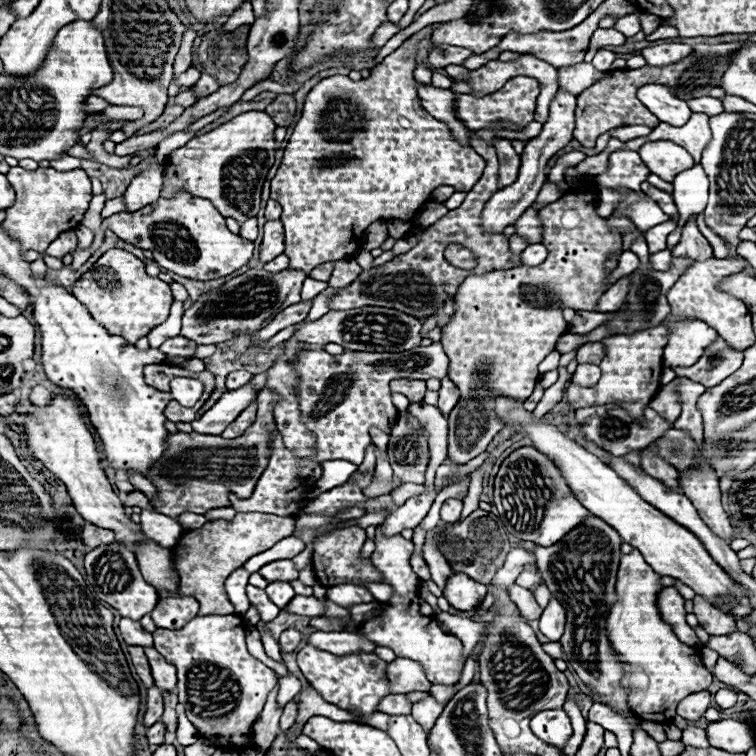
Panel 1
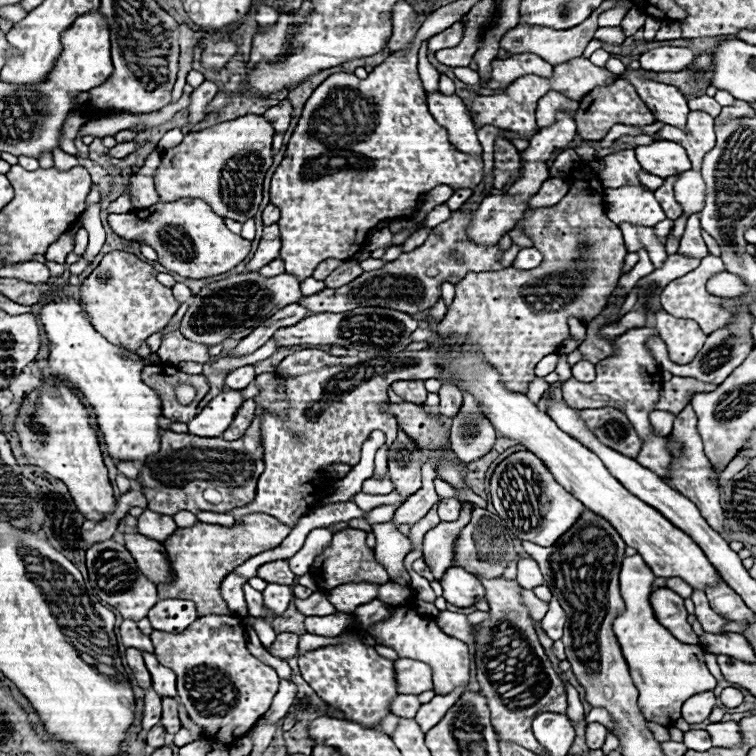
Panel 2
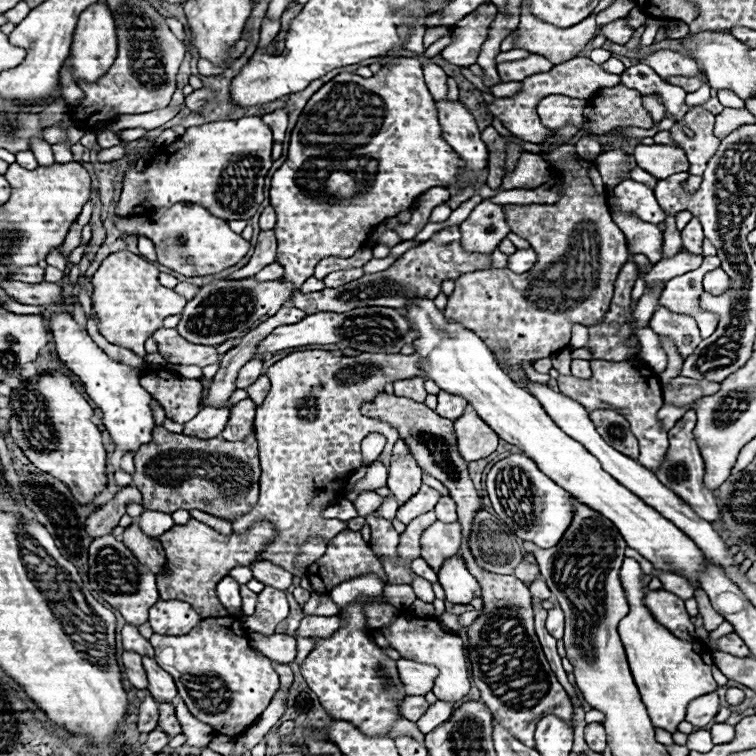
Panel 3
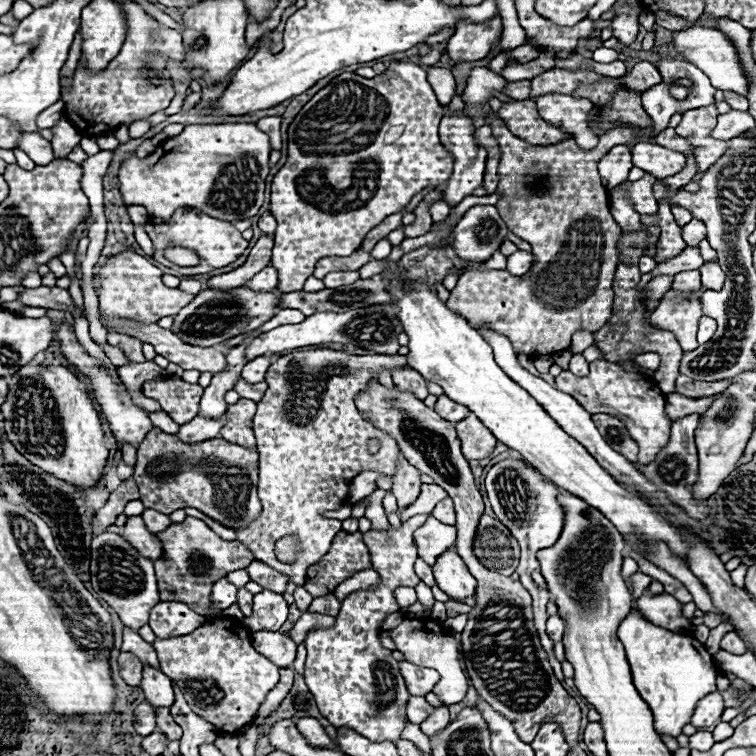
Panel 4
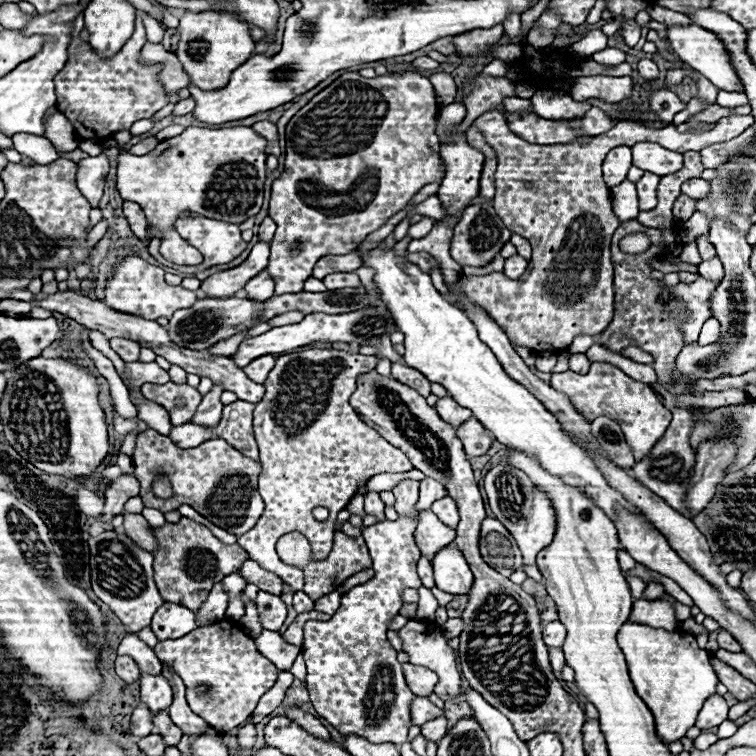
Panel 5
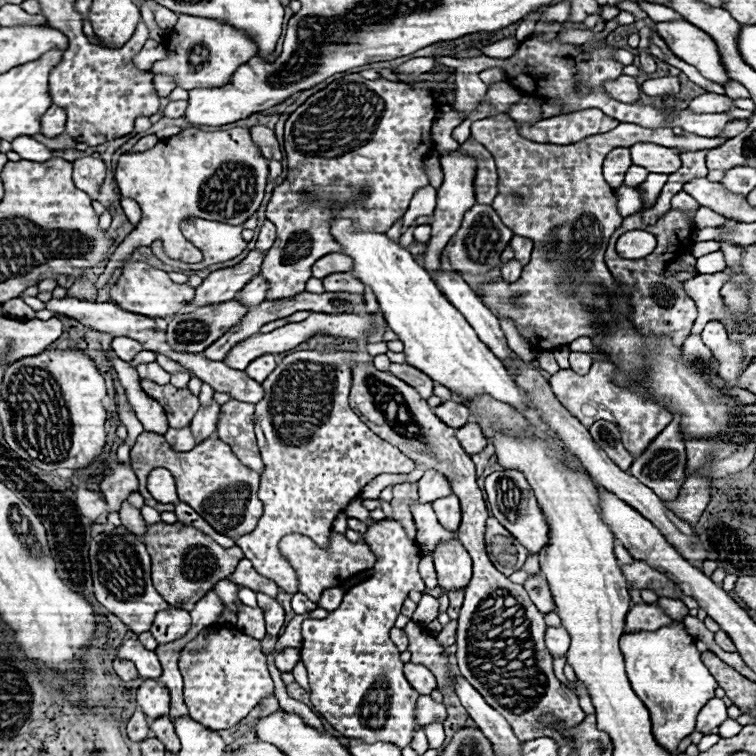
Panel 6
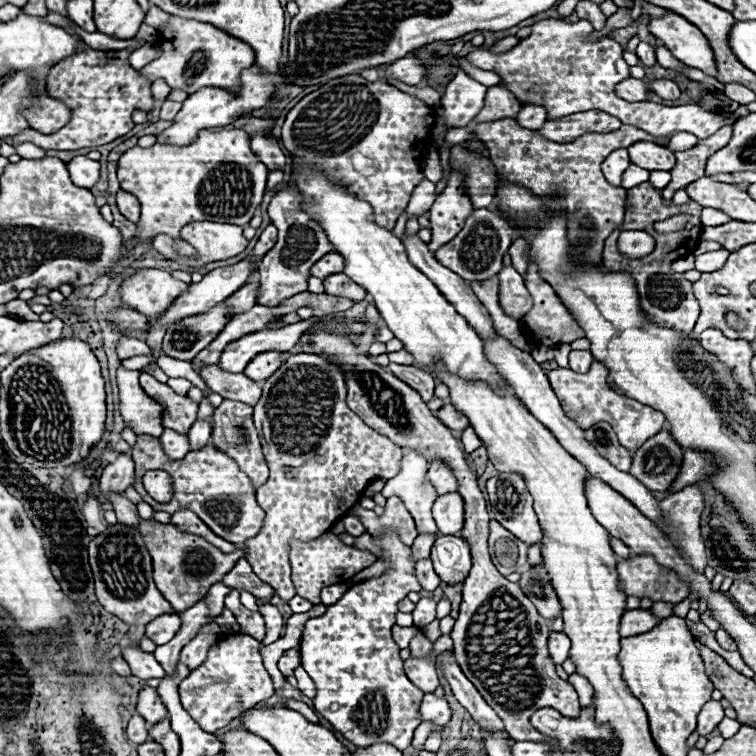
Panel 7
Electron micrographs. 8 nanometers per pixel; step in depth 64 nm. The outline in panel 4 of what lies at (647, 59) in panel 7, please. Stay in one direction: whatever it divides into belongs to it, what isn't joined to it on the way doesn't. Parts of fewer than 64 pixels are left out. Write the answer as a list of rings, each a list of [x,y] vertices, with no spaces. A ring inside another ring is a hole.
[[[638,62],[630,72],[626,72],[622,76],[624,84],[628,90],[638,90],[638,92],[646,92],[650,88],[654,88],[656,84],[662,82],[662,76],[658,74],[656,66],[650,62]]]

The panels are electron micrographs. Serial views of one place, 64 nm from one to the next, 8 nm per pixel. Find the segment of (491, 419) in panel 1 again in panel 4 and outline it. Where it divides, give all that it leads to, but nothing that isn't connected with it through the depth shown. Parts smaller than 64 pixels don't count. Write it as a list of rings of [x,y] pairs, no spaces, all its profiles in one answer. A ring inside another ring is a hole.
[[[494,114],[486,118],[486,124],[492,126],[492,134],[500,144],[502,158],[498,166],[498,190],[504,192],[504,198],[496,204],[500,210],[500,216],[504,218],[510,232],[520,236],[522,240],[530,240],[532,252],[534,252],[534,264],[532,270],[524,276],[512,276],[508,272],[498,270],[468,270],[460,274],[456,288],[450,292],[450,298],[446,306],[454,312],[466,318],[466,322],[472,328],[492,328],[500,336],[506,336],[516,354],[528,354],[528,356],[544,356],[552,352],[566,350],[570,346],[570,338],[578,328],[584,328],[588,332],[600,330],[612,314],[612,280],[616,266],[620,262],[618,252],[618,240],[622,236],[620,226],[614,222],[610,208],[608,208],[608,192],[600,180],[598,174],[598,162],[612,146],[618,144],[632,144],[642,134],[628,126],[616,126],[600,136],[600,142],[594,150],[580,150],[578,144],[570,138],[556,146],[528,146],[528,142],[516,138],[504,122]],[[526,172],[540,172],[538,180],[532,180],[524,184]],[[468,414],[464,420],[460,420],[456,430],[462,442],[462,452],[468,460],[482,460],[494,452],[496,436],[490,430],[482,430],[482,422],[474,414]]]

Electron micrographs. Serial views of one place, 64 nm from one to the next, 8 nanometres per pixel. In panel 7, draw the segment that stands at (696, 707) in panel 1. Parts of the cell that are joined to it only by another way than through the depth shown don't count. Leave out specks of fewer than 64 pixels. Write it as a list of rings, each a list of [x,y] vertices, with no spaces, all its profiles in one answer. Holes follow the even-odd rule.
[[[710,700],[708,704],[704,704],[702,712],[698,714],[698,728],[696,732],[700,736],[708,736],[724,718],[724,708],[718,700]]]

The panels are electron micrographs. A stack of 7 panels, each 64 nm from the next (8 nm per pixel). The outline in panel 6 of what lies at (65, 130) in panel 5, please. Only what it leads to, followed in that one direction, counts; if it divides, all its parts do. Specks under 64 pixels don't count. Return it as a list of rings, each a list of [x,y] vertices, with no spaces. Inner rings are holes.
[[[52,104],[48,108],[48,112],[44,114],[44,118],[40,120],[42,124],[42,134],[46,138],[56,138],[64,132],[64,126],[66,126],[66,114],[62,108],[58,108],[56,104]]]

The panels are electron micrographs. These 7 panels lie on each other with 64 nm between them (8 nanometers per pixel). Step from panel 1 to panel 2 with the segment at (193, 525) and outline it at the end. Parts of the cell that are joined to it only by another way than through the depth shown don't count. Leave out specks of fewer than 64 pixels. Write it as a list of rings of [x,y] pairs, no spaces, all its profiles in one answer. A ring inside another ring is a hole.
[[[180,510],[178,514],[174,514],[174,520],[176,520],[176,524],[178,524],[180,528],[192,526],[194,522],[198,524],[198,518],[196,518],[196,514],[192,514],[192,512],[188,512],[188,510]]]

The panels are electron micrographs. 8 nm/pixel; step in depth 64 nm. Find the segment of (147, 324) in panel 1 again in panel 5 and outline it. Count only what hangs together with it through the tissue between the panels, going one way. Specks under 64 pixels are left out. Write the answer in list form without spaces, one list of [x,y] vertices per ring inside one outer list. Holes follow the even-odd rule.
[[[124,256],[116,260],[112,274],[106,280],[102,302],[124,314],[140,316],[144,320],[158,320],[162,316],[172,316],[176,310],[192,306],[192,302],[196,302],[196,292],[184,290],[182,286],[168,286],[162,268],[148,264],[138,256]],[[110,338],[112,350],[124,360],[124,362],[138,362],[140,360],[141,346],[128,338]]]

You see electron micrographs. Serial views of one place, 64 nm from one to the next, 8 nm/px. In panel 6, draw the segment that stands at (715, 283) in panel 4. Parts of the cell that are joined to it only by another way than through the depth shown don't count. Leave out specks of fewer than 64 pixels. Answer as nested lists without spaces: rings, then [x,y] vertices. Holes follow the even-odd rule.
[[[712,252],[696,260],[698,274],[714,274],[714,272],[722,272],[724,268],[726,268],[726,262],[720,252]]]

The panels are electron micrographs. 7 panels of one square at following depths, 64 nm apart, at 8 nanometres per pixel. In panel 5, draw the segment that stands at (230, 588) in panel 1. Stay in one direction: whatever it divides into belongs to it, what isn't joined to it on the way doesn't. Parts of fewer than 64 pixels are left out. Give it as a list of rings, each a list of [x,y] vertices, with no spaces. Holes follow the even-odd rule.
[[[222,582],[214,584],[214,588],[210,590],[208,600],[202,604],[200,612],[196,614],[198,618],[198,626],[208,626],[212,622],[220,622],[224,620],[224,610],[228,606],[228,594],[224,592]]]

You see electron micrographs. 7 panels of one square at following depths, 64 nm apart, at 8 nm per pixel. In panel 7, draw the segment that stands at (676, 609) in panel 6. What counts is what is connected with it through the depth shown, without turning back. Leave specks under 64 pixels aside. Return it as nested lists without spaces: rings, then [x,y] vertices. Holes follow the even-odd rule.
[[[654,602],[654,608],[650,608],[650,610],[658,618],[668,618],[668,616],[674,616],[674,606],[676,604],[670,604],[670,602]]]

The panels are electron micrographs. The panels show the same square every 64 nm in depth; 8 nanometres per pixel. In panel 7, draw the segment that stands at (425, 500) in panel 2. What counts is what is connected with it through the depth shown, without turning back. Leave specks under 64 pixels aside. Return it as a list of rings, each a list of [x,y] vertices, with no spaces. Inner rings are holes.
[[[438,460],[430,464],[430,468],[426,472],[426,480],[434,486],[438,496],[456,492],[456,478],[454,478],[454,474],[442,462],[438,462]]]

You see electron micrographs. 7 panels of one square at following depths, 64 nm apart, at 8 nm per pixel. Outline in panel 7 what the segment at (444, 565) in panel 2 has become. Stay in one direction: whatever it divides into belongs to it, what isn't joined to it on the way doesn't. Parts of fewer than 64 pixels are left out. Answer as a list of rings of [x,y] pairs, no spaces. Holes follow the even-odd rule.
[[[408,450],[402,458],[402,470],[394,478],[386,480],[382,488],[382,496],[400,496],[416,520],[420,534],[444,536],[434,518],[432,518],[432,502],[436,500],[436,492],[432,486],[424,484],[424,476],[428,472],[428,460],[420,456],[416,450]]]

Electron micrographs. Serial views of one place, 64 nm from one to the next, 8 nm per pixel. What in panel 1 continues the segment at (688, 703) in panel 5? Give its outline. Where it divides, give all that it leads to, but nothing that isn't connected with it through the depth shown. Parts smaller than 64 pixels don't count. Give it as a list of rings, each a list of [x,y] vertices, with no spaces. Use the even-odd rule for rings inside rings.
[[[638,550],[622,556],[616,580],[616,602],[608,614],[608,640],[616,658],[624,664],[638,664],[650,678],[650,684],[642,692],[630,692],[628,706],[642,718],[652,722],[668,722],[676,716],[676,704],[688,694],[706,690],[712,684],[712,674],[700,660],[700,652],[676,638],[672,626],[666,624],[658,610],[658,594],[662,590],[660,576],[648,572]]]

